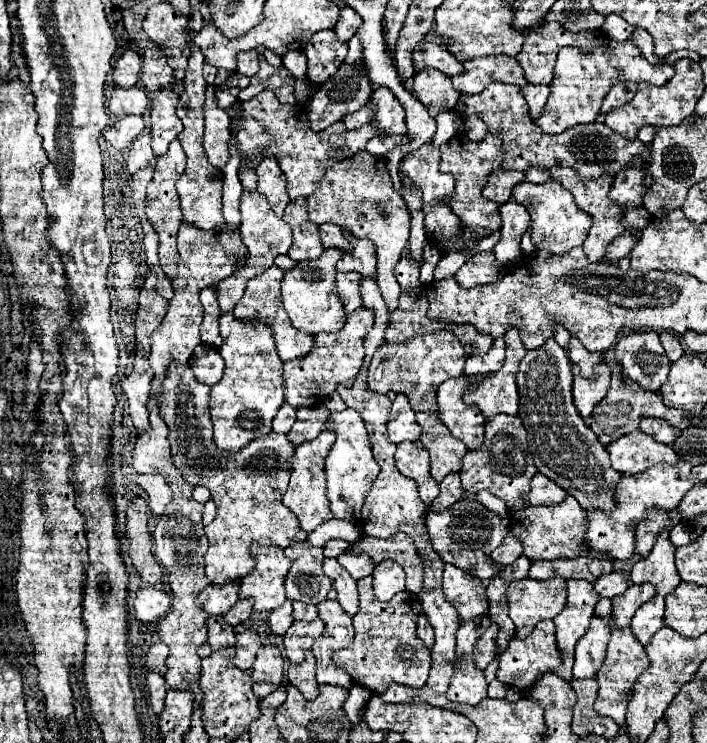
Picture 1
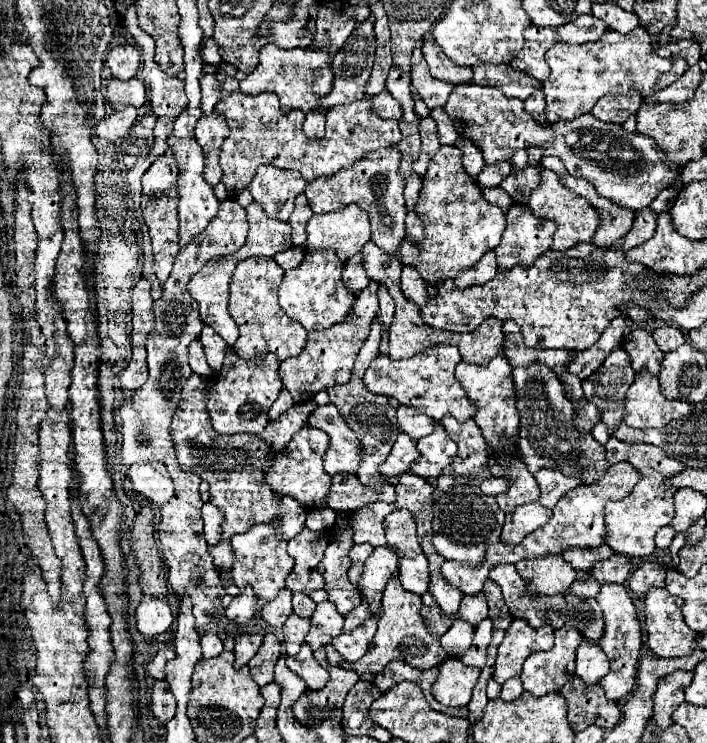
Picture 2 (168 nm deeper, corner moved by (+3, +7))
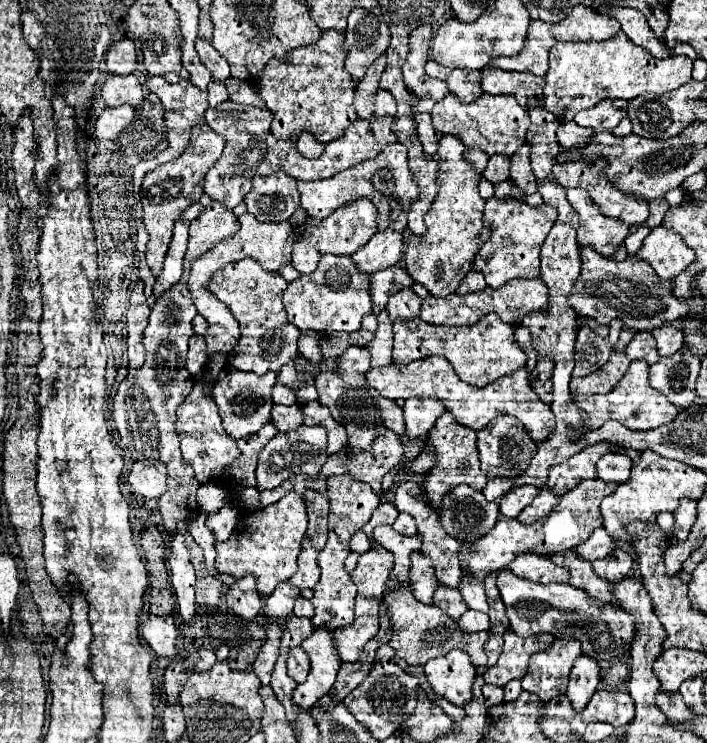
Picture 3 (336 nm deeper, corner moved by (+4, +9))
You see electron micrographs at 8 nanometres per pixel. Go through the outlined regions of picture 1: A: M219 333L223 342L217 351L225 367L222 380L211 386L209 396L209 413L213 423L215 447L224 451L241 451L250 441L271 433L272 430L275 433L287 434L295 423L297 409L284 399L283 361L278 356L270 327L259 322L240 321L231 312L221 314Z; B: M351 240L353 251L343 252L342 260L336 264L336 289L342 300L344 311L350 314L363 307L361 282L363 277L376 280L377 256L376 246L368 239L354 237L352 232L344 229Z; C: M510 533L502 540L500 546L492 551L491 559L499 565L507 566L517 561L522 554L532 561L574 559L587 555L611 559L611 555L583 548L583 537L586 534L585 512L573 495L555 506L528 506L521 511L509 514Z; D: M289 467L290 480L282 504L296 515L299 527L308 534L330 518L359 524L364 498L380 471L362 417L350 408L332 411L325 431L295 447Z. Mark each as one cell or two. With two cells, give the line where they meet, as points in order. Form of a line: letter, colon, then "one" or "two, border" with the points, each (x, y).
A: two, border (285, 402), (278, 408), (272, 419), (271, 426), (273, 429)
B: two, border (337, 272), (354, 271), (363, 276)
C: two, border (511, 529), (511, 532), (523, 546), (523, 553)
D: two, border (325, 430), (334, 434), (334, 441), (323, 464), (326, 498), (333, 517)

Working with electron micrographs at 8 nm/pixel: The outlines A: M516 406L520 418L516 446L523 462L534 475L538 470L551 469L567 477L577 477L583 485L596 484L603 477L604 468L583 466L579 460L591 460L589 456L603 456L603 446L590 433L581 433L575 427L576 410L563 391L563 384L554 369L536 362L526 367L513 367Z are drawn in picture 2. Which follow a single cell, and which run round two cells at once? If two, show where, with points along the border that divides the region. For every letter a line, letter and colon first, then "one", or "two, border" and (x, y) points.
A: one

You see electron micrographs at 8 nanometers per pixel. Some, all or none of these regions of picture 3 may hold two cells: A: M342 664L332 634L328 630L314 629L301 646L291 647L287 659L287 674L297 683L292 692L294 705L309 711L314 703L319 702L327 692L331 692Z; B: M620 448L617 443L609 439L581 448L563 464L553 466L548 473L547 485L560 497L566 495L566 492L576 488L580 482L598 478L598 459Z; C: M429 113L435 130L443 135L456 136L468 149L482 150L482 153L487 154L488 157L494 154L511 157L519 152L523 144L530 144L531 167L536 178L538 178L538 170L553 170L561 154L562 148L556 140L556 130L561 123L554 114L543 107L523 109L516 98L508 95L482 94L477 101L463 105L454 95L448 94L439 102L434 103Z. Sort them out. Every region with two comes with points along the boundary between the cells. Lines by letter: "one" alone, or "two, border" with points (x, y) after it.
A: two, border (301, 646), (309, 658), (310, 668), (305, 679), (297, 683)
B: one
C: two, border (527, 110), (530, 125), (526, 130), (526, 142)

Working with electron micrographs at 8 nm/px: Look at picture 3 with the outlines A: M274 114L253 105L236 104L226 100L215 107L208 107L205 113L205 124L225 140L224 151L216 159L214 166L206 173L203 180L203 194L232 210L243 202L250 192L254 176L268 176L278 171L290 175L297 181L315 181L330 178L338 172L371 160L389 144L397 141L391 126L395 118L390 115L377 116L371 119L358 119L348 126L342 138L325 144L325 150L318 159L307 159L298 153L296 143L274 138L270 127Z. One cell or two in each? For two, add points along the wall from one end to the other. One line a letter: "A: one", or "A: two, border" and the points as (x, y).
A: one

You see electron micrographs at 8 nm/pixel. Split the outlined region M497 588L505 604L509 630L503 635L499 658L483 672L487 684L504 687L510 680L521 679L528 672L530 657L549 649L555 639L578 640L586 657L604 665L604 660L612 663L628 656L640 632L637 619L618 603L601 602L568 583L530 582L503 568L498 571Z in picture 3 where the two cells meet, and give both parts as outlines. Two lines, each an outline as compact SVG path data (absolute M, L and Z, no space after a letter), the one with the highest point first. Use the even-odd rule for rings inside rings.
M509 569L498 571L497 588L504 601L509 630L521 638L538 634L552 634L555 639L578 640L586 657L604 665L628 656L637 633L637 619L623 610L618 603L601 602L584 590L573 588L568 583L539 584L518 578Z
M512 630L503 635L503 650L494 666L483 672L485 683L504 687L510 680L521 679L529 669L530 657L549 649L555 641L552 634L532 635L521 638Z

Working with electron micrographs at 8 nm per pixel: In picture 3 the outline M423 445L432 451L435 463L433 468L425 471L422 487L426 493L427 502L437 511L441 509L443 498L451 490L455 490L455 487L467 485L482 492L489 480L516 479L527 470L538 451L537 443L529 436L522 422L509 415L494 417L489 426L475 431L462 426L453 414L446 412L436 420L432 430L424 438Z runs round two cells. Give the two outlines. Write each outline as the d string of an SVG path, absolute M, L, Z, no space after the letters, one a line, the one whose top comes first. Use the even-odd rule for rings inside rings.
M446 412L436 420L432 430L424 438L423 445L426 449L432 451L435 458L433 468L425 471L422 483L427 502L430 503L434 510L439 511L441 509L443 498L451 490L455 490L455 487L467 485L478 492L484 490L489 479L480 469L479 453L477 450L477 431L462 426L462 424L457 422L453 414Z
M499 415L490 421L489 426L477 431L477 450L480 469L489 480L499 478L500 480L511 481L527 470L538 451L538 445L529 436L518 418Z

